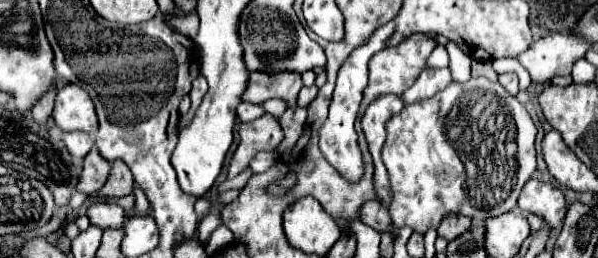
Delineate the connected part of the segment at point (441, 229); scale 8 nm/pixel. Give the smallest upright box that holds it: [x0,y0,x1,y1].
[438,214,472,242]

